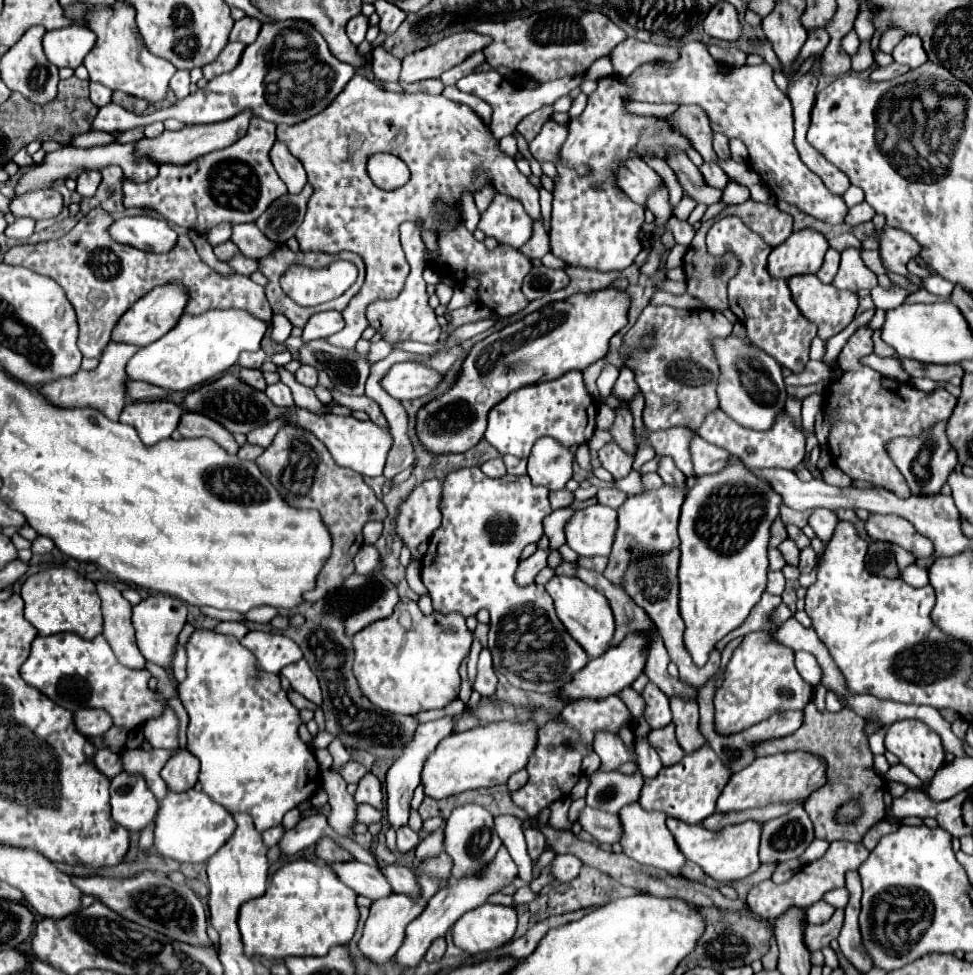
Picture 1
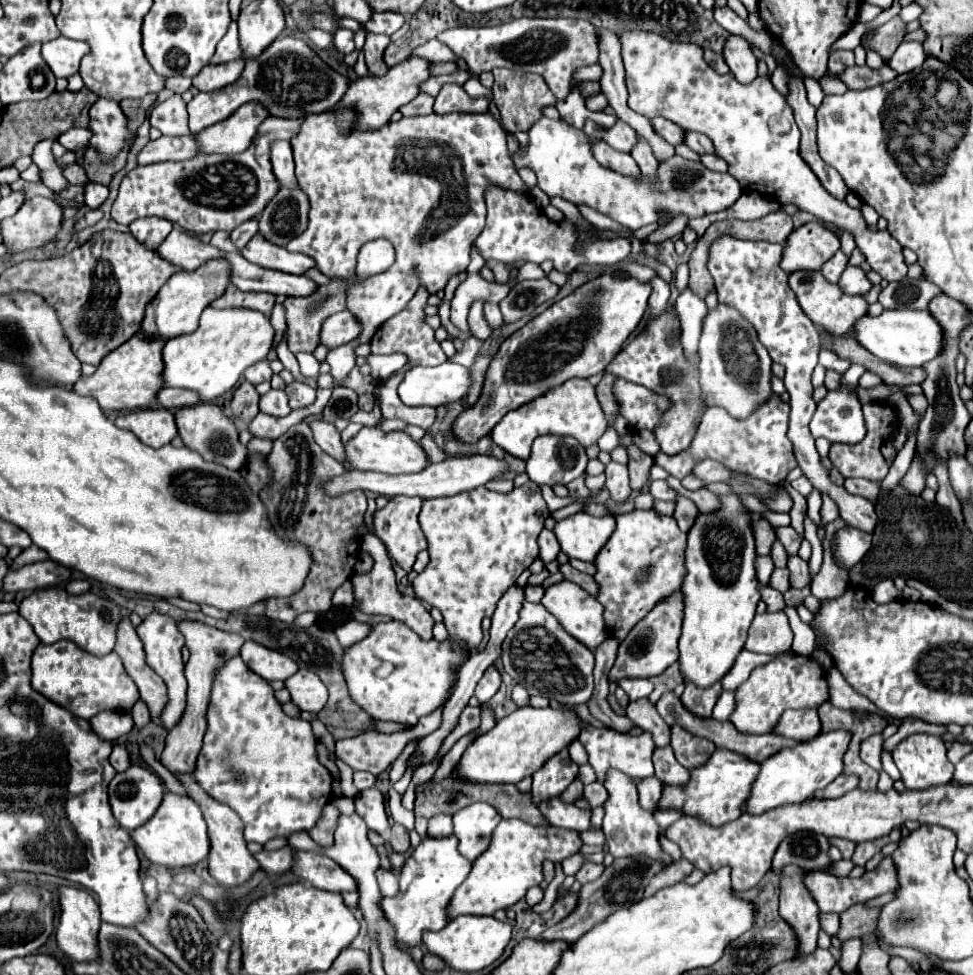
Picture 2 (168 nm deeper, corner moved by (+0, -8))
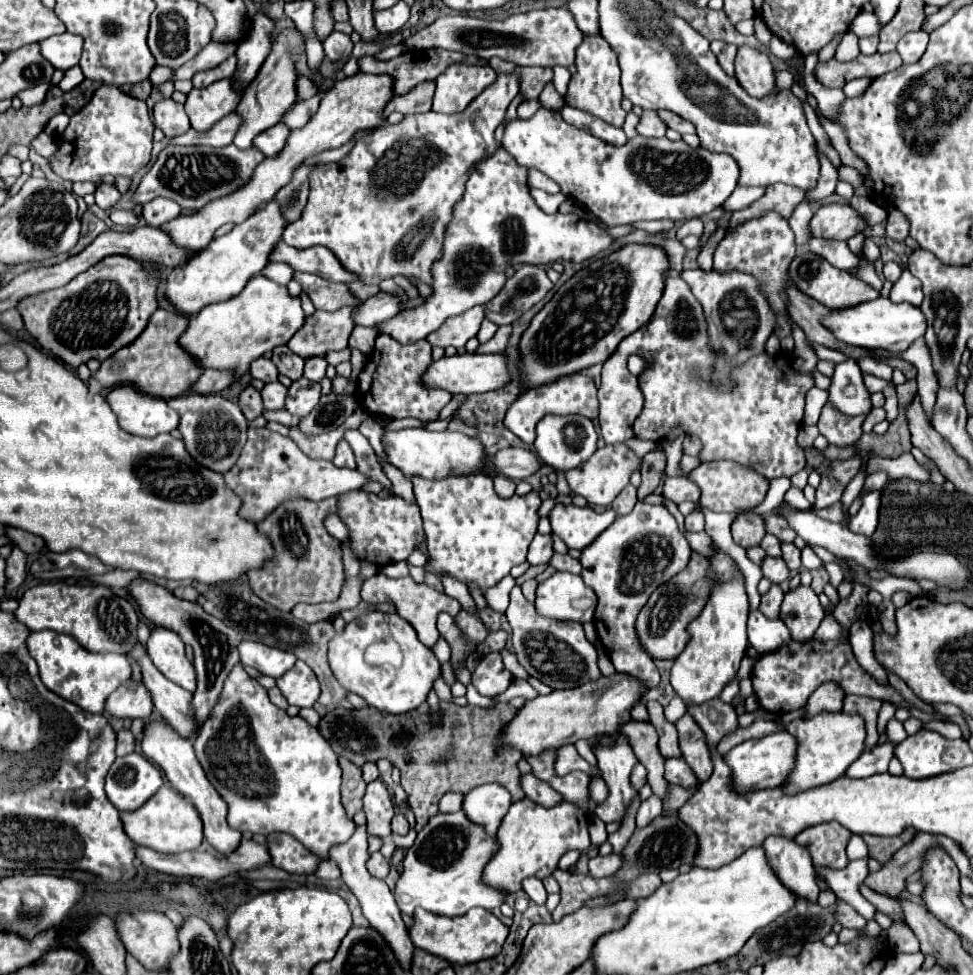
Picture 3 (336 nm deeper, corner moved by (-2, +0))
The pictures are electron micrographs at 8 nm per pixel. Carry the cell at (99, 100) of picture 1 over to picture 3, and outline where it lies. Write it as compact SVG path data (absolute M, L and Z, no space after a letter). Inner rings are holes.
M101 85L97 89L97 93L93 93L89 105L85 105L85 109L77 111L71 117L67 129L57 137L57 151L47 161L49 161L51 171L69 183L91 181L93 185L99 185L105 175L113 175L113 177L123 175L123 177L131 179L151 159L153 129L155 129L155 125L151 123L149 109L143 99L135 99L135 97L123 93L115 85Z

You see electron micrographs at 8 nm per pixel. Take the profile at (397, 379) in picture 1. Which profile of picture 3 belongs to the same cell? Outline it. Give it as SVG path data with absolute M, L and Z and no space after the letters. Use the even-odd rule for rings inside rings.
M465 353L465 355L453 355L443 357L439 361L433 361L429 371L425 373L425 383L429 387L441 387L449 393L485 393L485 391L497 391L511 383L511 371L509 371L509 359L505 353Z

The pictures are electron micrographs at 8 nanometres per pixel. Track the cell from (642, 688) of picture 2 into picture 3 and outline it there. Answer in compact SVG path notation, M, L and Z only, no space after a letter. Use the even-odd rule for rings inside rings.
M639 501L629 515L617 517L615 523L601 533L593 545L589 545L589 549L581 551L581 577L599 599L593 621L599 641L617 671L639 677L645 687L649 685L649 689L659 685L659 671L637 639L635 619L649 595L683 571L689 557L691 547L679 531L675 517L665 507L649 505L645 501Z

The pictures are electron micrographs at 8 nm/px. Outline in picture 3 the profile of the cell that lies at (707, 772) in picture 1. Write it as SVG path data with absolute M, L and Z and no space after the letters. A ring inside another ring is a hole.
M777 731L761 739L747 739L735 745L729 753L725 753L725 761L733 771L733 787L739 793L747 793L767 787L779 787L785 781L785 777L793 771L795 755L797 755L797 739L791 737L787 731Z

